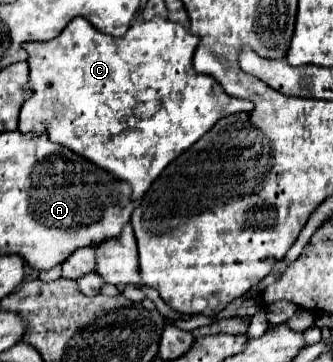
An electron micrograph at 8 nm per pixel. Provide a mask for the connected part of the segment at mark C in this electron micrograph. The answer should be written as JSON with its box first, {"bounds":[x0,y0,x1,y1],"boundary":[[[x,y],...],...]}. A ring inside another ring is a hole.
{"bounds":[18,17,252,199],"boundary":[[[76,17],[72,19],[66,29],[50,39],[50,41],[44,41],[44,43],[38,43],[38,41],[30,41],[30,43],[24,43],[22,47],[28,51],[28,67],[30,67],[30,89],[34,91],[34,95],[30,99],[24,101],[22,109],[20,109],[20,125],[18,125],[18,131],[20,133],[48,133],[50,141],[58,143],[58,145],[64,145],[72,151],[76,151],[78,155],[86,157],[88,161],[92,161],[94,165],[110,171],[112,175],[120,177],[122,181],[128,181],[132,185],[132,199],[140,199],[148,187],[154,183],[154,179],[164,171],[164,167],[174,161],[182,151],[186,151],[188,147],[192,147],[204,133],[208,133],[214,123],[226,115],[232,115],[232,113],[240,113],[240,111],[252,111],[252,103],[246,101],[246,99],[236,99],[236,97],[230,97],[222,87],[220,83],[210,77],[210,75],[200,75],[194,71],[192,67],[192,55],[194,55],[194,49],[198,45],[198,37],[192,35],[190,31],[186,31],[180,23],[172,23],[168,19],[162,19],[162,17],[154,17],[150,21],[144,21],[144,19],[136,19],[130,29],[126,31],[126,35],[122,39],[114,39],[110,35],[104,35],[100,33],[98,29],[94,29],[84,17]]]}

